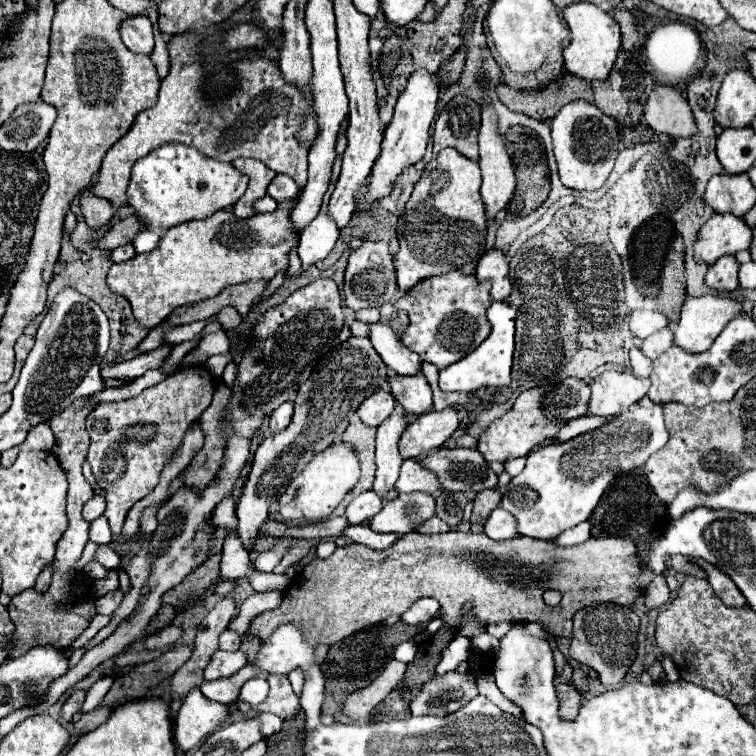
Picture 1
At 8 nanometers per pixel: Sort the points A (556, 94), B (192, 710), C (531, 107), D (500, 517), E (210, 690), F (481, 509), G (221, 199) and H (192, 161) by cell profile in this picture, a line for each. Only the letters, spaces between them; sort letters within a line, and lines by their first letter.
A C
B
D
E
F
G H

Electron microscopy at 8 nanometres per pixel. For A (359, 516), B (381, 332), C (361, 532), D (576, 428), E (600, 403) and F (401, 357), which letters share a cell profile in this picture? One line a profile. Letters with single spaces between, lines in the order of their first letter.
A
B F
C
D
E

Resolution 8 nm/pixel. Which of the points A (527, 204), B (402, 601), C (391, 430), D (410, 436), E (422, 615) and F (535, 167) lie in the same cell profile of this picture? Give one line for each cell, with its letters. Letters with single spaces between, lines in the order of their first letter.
A F
B
C
D
E

